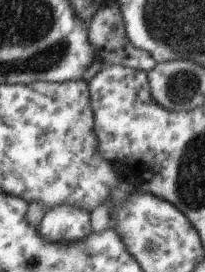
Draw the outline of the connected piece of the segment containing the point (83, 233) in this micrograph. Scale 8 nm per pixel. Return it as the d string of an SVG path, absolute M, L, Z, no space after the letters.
M60 205L46 210L38 230L48 242L75 243L93 232L91 214L70 205Z

